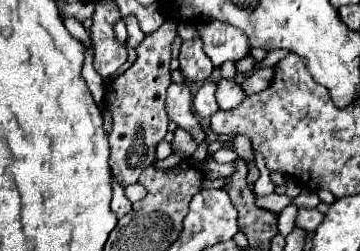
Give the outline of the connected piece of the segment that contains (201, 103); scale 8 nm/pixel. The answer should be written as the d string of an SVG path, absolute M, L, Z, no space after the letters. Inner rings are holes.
M206 80L206 82L198 88L198 92L196 92L194 100L192 100L192 108L194 108L194 112L196 112L200 118L210 118L210 116L218 110L214 92L216 92L216 84L210 82L210 80Z

